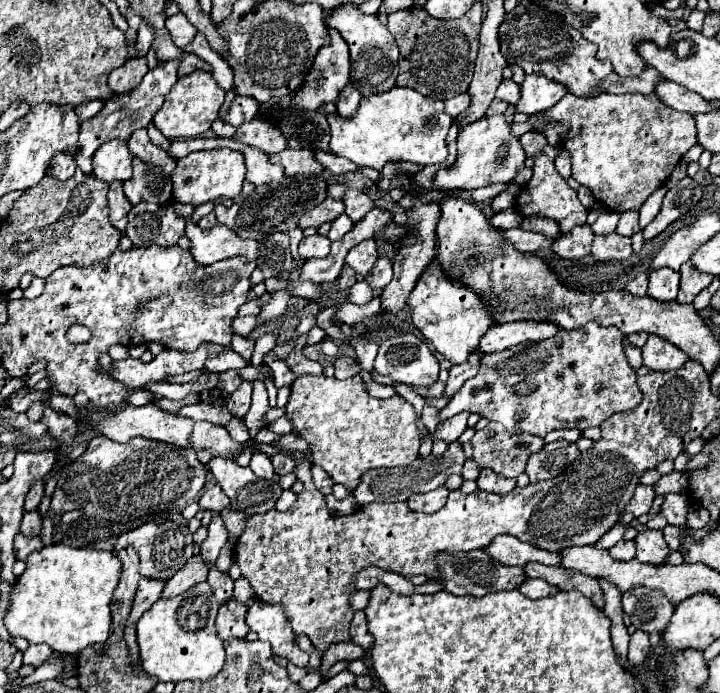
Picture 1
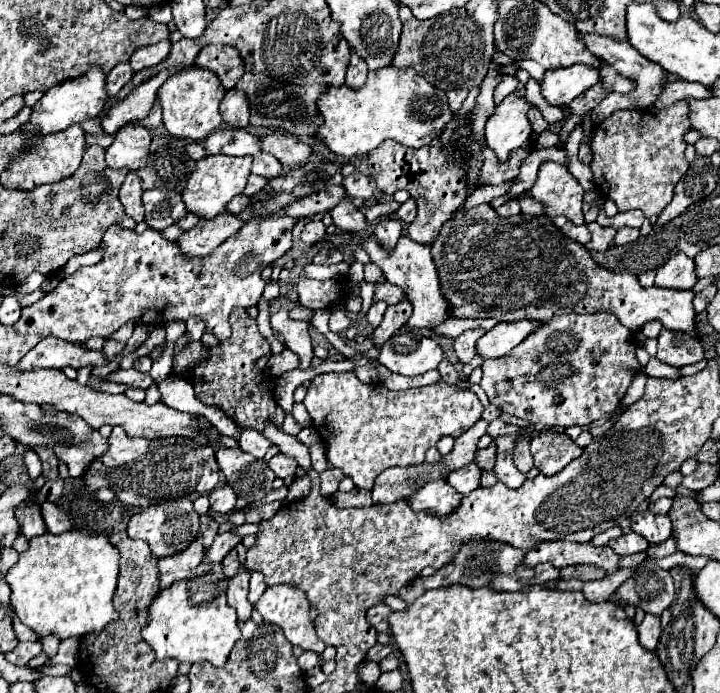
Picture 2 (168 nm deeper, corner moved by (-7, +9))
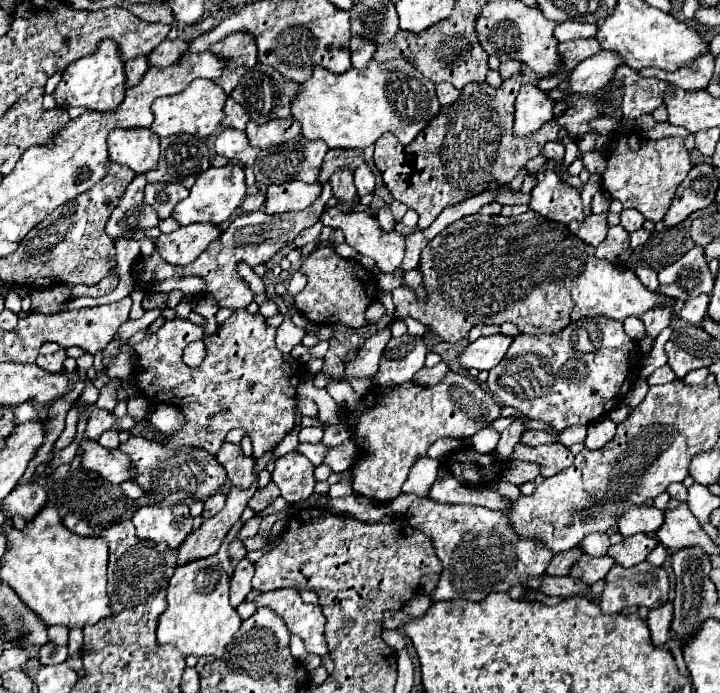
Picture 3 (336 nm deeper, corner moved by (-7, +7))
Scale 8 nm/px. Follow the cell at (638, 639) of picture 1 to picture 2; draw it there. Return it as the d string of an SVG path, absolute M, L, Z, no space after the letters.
M645 615L643 623L637 627L639 631L639 641L645 649L655 651L655 645L659 643L661 637L661 617L659 615Z

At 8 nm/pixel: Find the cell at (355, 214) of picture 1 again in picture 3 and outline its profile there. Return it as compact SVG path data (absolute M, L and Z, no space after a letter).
M359 165L353 173L353 179L355 179L355 187L357 187L357 193L359 197L367 195L367 193L373 193L373 187L375 187L375 177L369 169L369 165Z

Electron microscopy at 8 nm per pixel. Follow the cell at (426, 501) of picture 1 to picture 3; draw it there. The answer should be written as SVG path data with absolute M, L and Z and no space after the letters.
M417 497L405 513L407 521L427 533L435 543L437 555L443 561L443 573L437 587L429 593L431 601L467 599L481 601L493 591L507 593L527 579L543 575L553 553L531 539L519 539L505 515L477 505L447 505L429 497Z

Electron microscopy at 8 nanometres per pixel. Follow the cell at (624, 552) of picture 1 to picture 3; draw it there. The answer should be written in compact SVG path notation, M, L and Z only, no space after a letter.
M631 535L631 537L625 537L621 543L617 545L611 545L607 549L607 555L615 559L615 563L623 565L623 567L633 567L641 561L645 561L647 553L657 545L659 541L649 537L649 535Z

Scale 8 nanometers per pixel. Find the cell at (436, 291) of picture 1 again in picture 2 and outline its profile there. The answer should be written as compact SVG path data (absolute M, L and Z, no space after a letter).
M371 235L361 241L361 247L369 253L371 263L381 267L381 271L385 273L389 283L405 289L405 293L413 305L413 315L409 317L407 327L435 327L449 317L445 313L447 303L445 303L445 297L441 295L441 289L439 289L439 277L437 277L437 269L435 269L429 245L415 243L403 235L399 239L399 245L395 245L395 249L391 253L387 253L387 249L383 249L383 245L379 245L379 241L375 241L375 237Z

